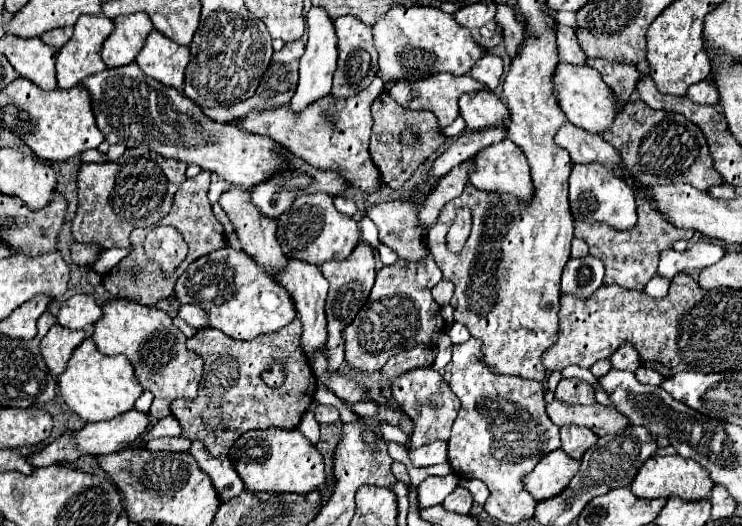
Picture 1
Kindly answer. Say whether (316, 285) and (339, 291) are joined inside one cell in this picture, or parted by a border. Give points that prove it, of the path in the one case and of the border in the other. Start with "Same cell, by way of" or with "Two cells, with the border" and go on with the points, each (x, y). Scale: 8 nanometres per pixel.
Two cells, with the border (321, 267), (322, 274), (326, 277), (326, 280), (328, 280), (329, 282), (329, 290), (327, 293), (325, 303), (325, 315), (327, 320), (326, 345)

